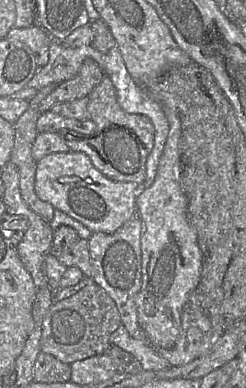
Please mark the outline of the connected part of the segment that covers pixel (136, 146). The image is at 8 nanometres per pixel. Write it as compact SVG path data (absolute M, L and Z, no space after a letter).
M103 74L101 82L87 96L88 118L96 125L96 130L90 134L78 133L71 130L61 130L60 137L70 151L83 152L91 160L92 164L107 178L113 181L133 182L142 185L146 175L146 161L154 144L154 126L150 119L141 114L125 112L118 104L116 89L111 78Z

